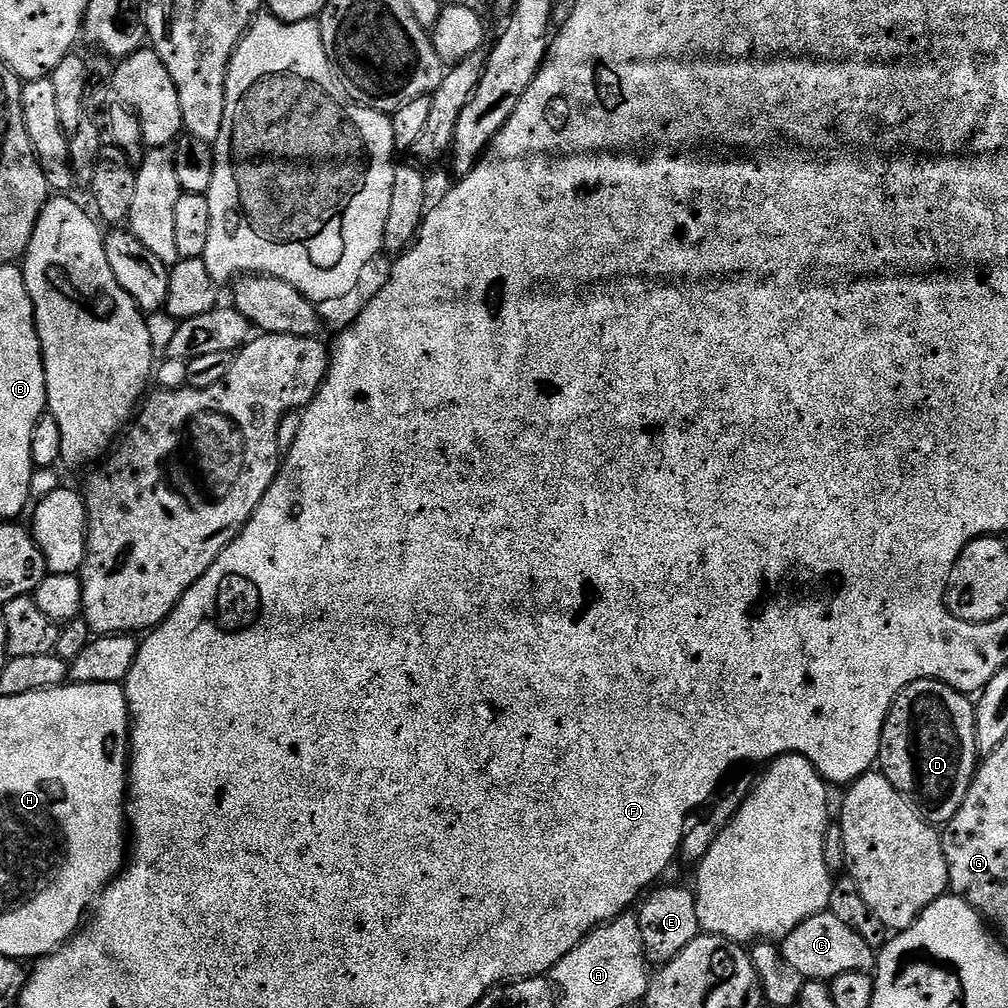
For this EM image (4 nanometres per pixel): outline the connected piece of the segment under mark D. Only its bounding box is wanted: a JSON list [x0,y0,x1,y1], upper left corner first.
[878,680,978,826]

